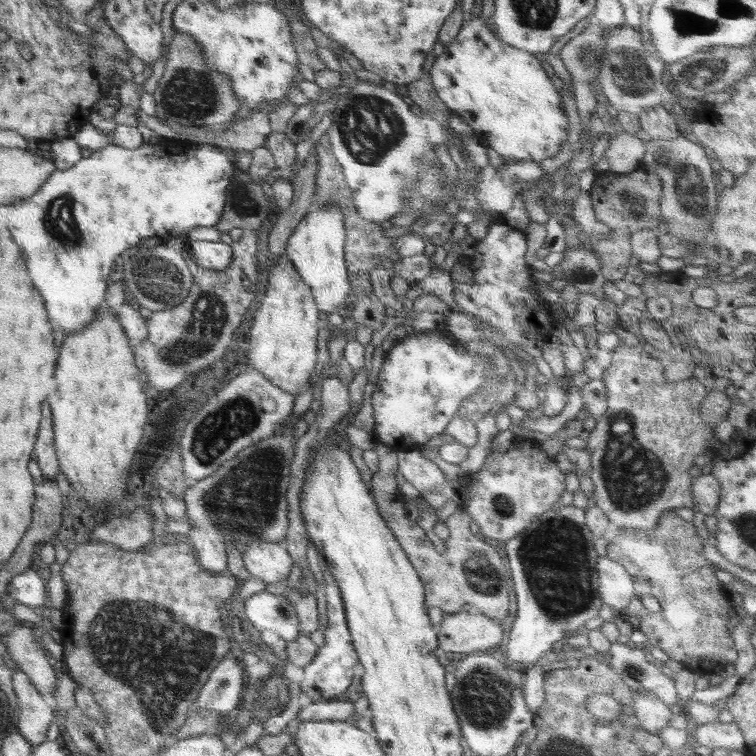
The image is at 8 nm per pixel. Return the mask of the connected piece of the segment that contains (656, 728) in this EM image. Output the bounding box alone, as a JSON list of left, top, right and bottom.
[631,693,672,735]

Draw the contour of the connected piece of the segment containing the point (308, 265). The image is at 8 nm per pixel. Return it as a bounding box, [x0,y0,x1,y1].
[286,204,351,315]

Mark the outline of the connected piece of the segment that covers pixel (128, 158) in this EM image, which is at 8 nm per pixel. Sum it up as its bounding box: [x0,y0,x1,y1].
[8,143,235,334]

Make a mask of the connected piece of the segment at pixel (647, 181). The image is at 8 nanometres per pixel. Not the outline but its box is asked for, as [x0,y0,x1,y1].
[587,167,663,283]

